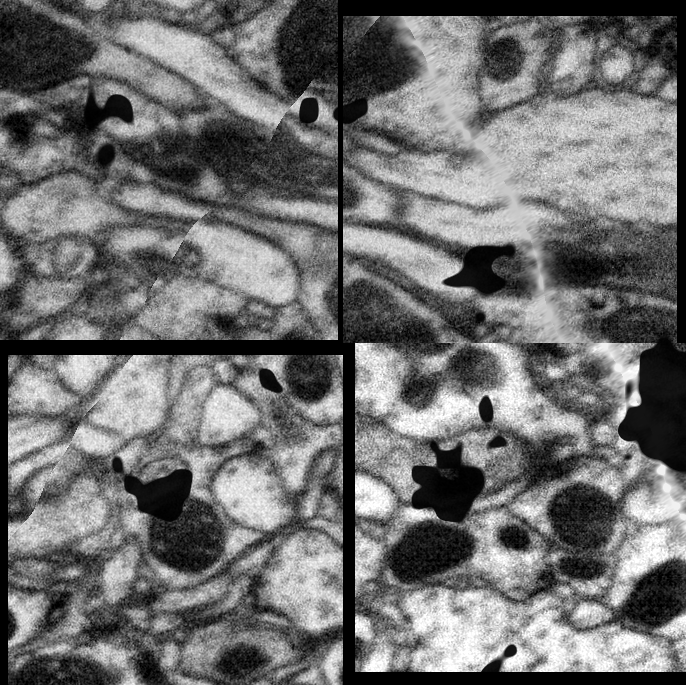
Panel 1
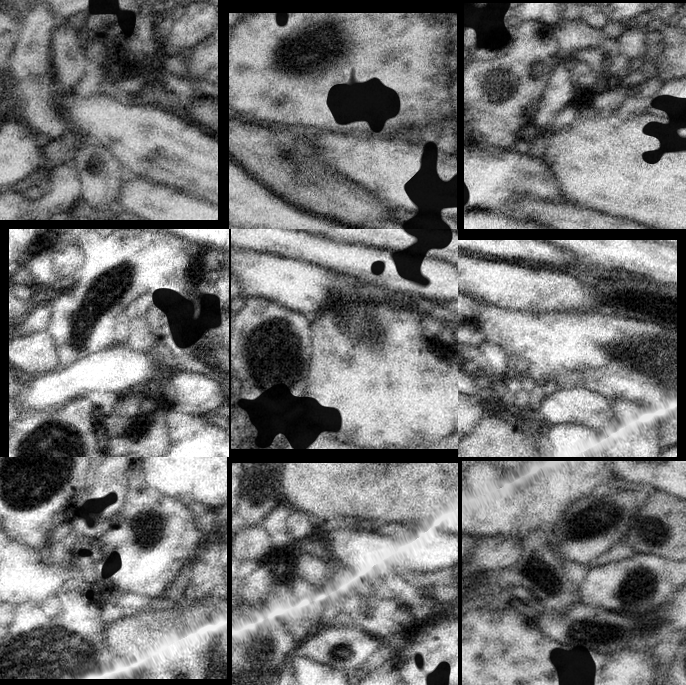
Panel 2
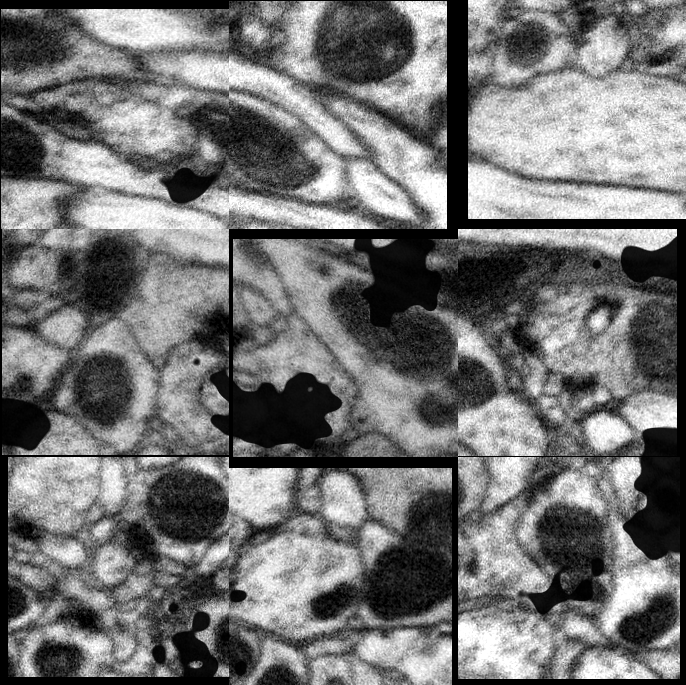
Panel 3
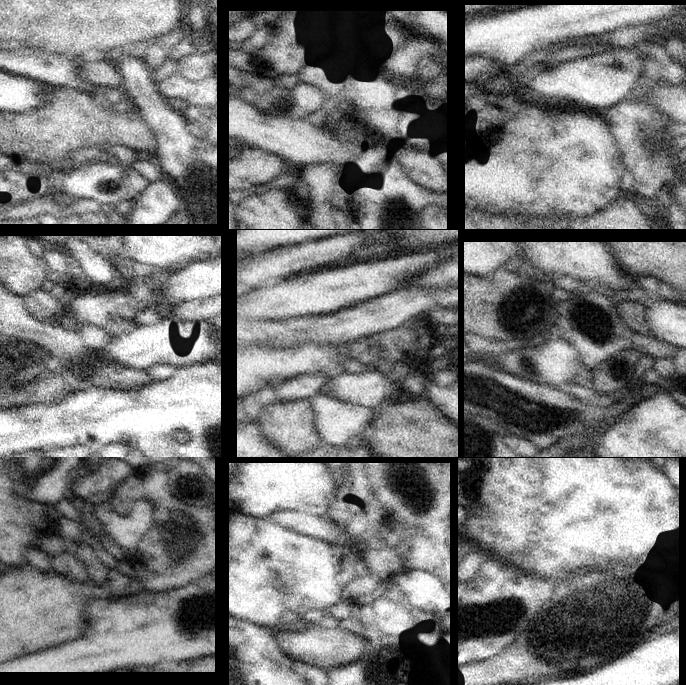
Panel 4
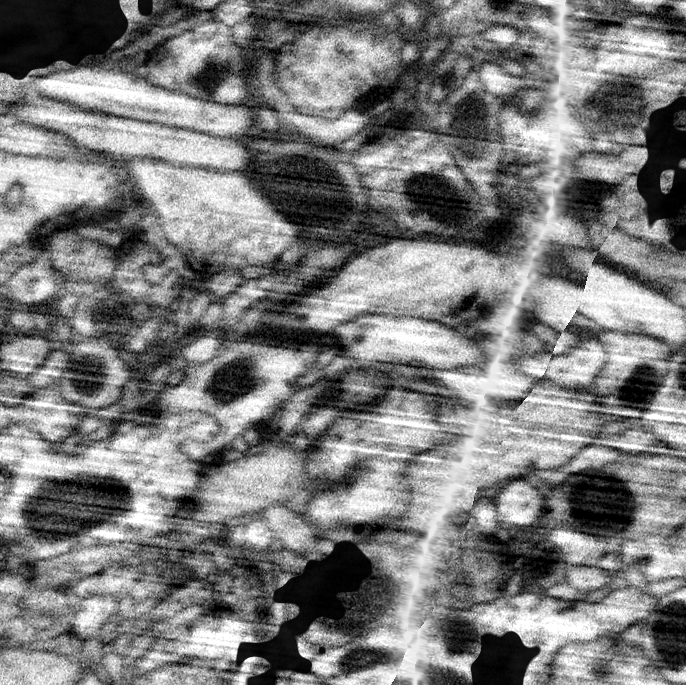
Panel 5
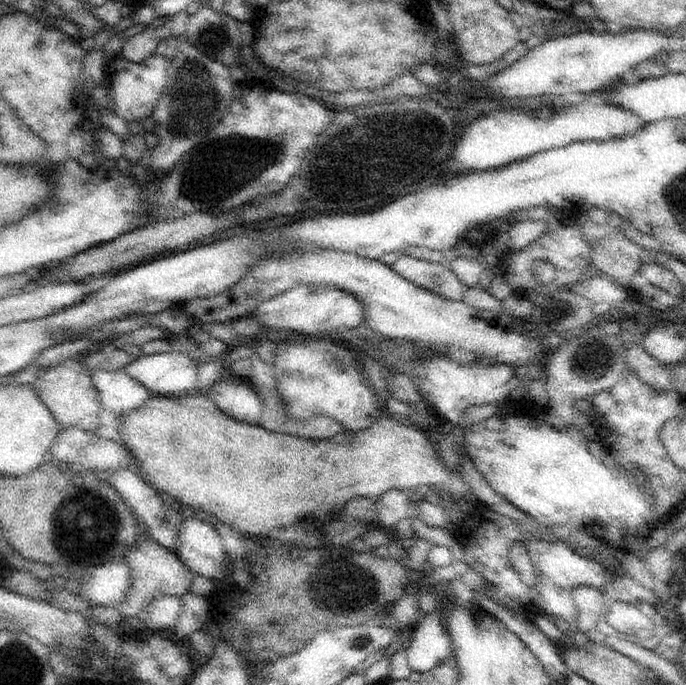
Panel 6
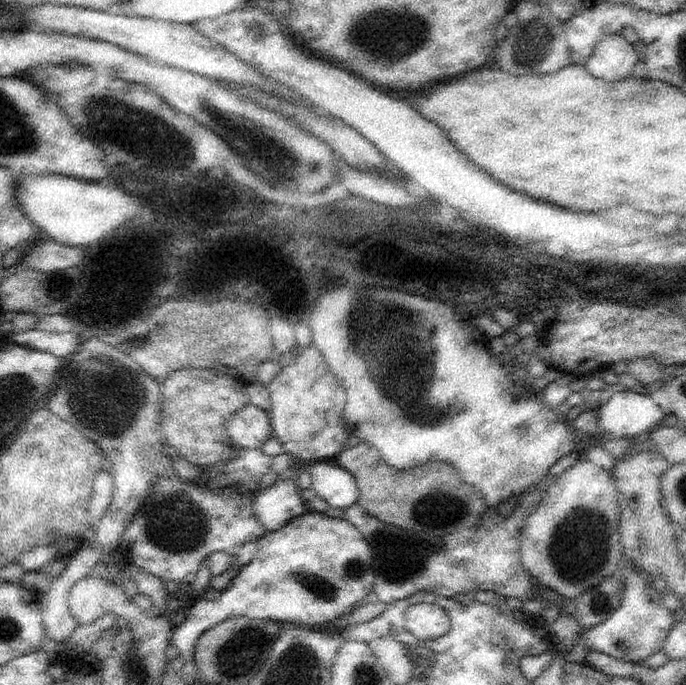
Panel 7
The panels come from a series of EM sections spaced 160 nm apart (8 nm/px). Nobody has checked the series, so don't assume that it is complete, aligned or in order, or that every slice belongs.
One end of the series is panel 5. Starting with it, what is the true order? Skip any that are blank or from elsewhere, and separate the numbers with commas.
5, 6, 4, 2, 1, 3, 7

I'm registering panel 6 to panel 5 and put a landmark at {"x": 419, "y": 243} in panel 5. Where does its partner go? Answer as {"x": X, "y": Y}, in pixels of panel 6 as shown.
{"x": 254, "y": 216}

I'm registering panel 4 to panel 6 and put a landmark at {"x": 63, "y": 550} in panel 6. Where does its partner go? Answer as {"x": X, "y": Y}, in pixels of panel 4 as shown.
{"x": 520, "y": 331}

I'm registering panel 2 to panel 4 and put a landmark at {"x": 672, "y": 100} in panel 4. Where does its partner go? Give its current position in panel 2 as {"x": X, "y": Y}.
{"x": 245, "y": 318}

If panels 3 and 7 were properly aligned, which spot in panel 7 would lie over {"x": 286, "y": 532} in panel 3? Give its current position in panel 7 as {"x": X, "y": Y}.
{"x": 290, "y": 529}

